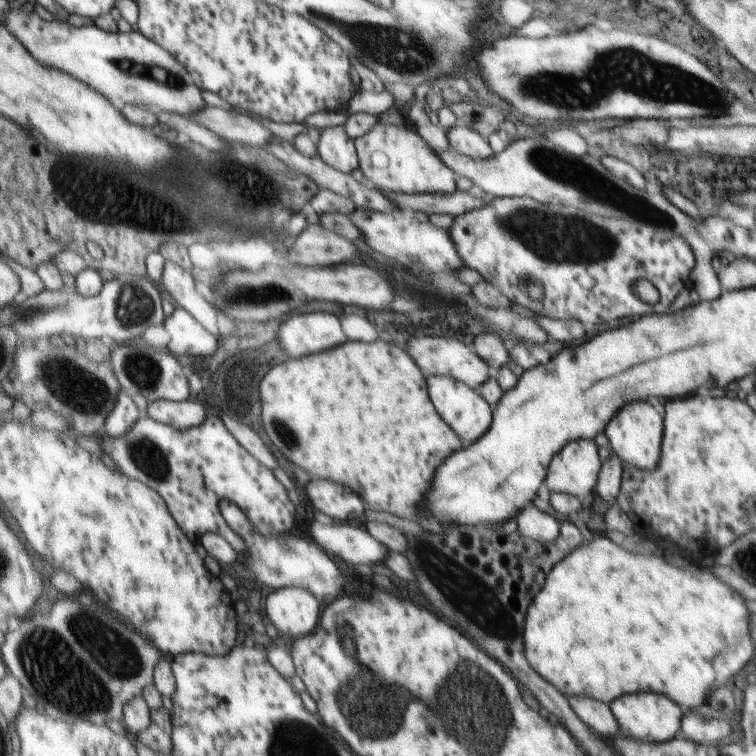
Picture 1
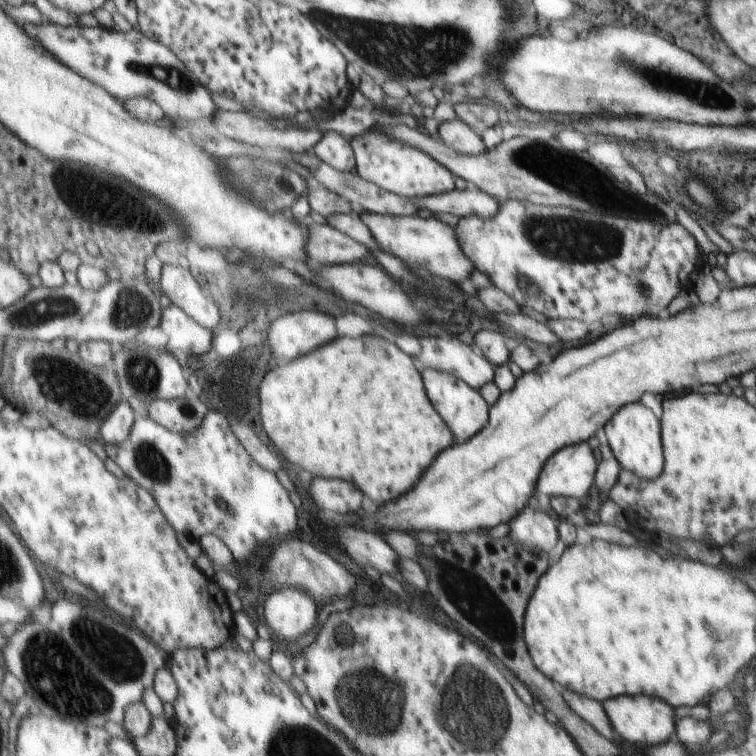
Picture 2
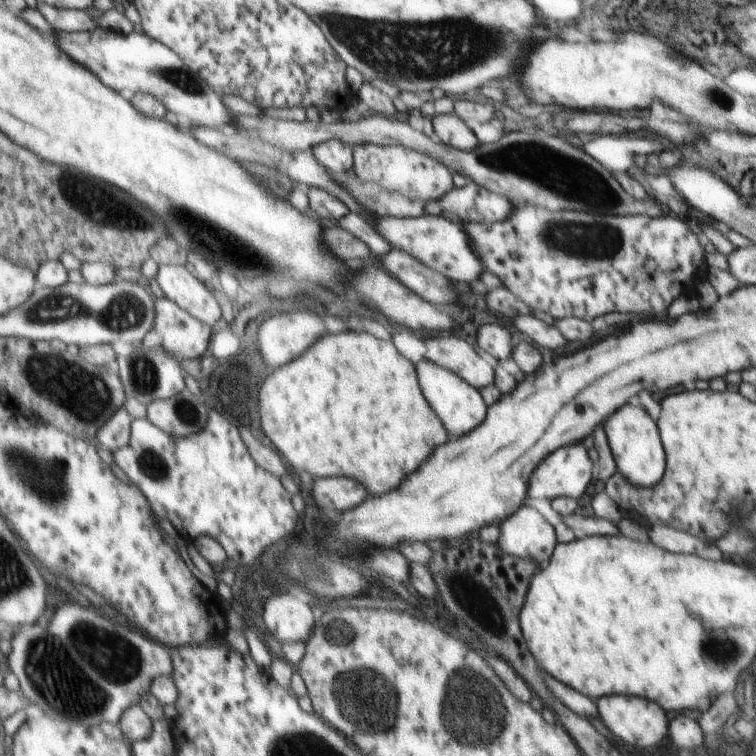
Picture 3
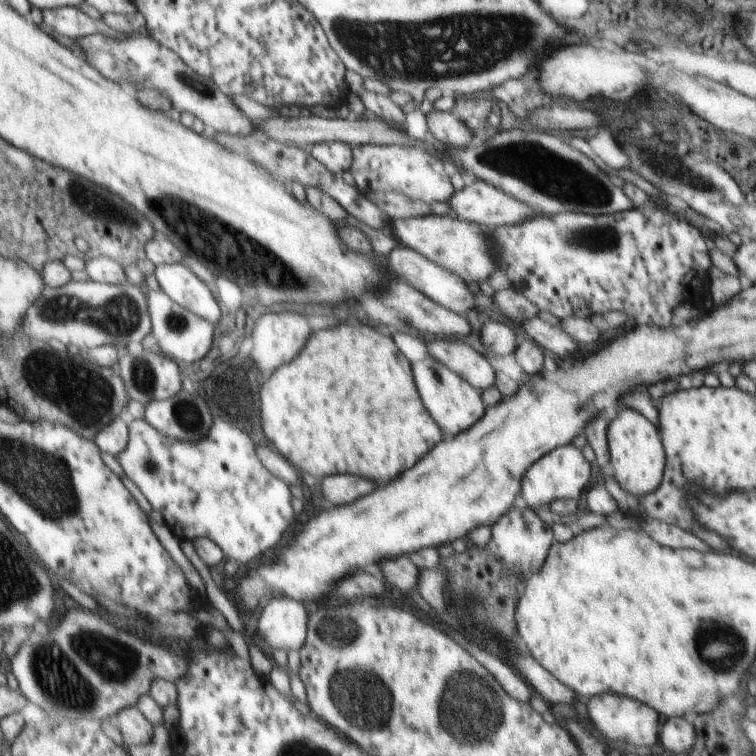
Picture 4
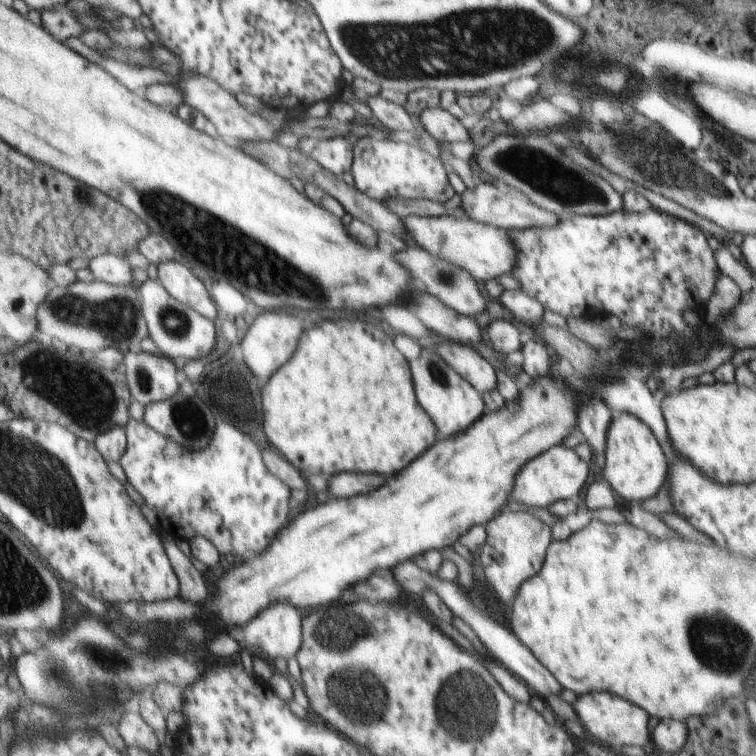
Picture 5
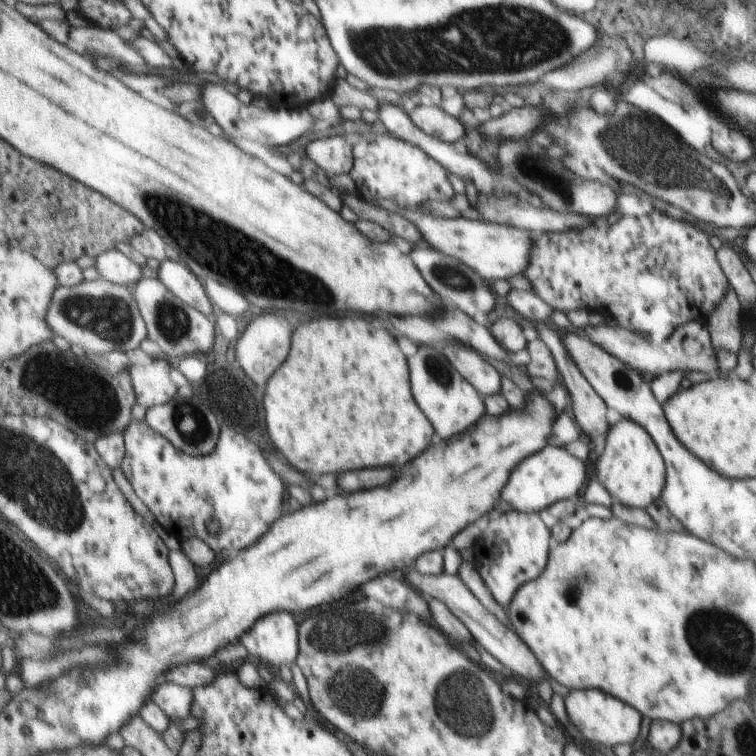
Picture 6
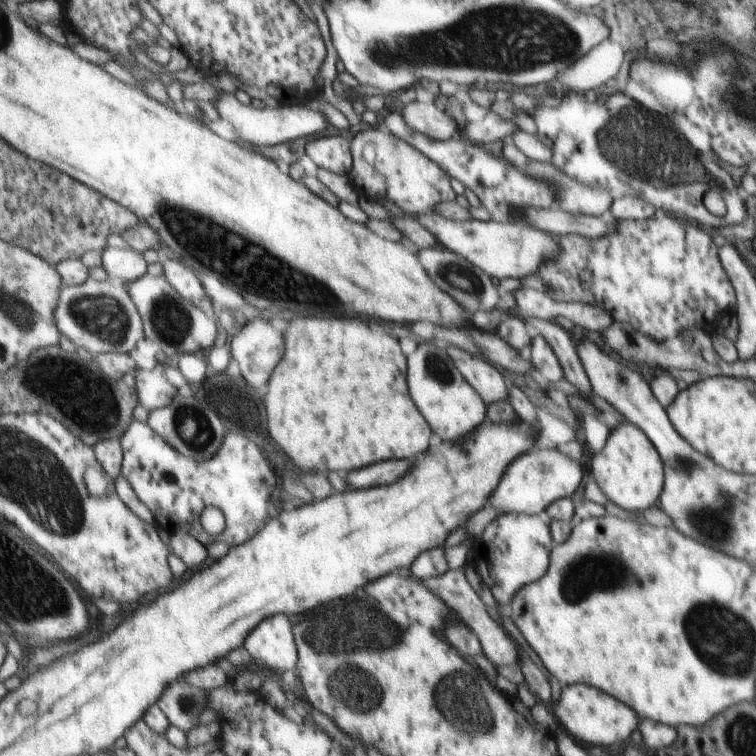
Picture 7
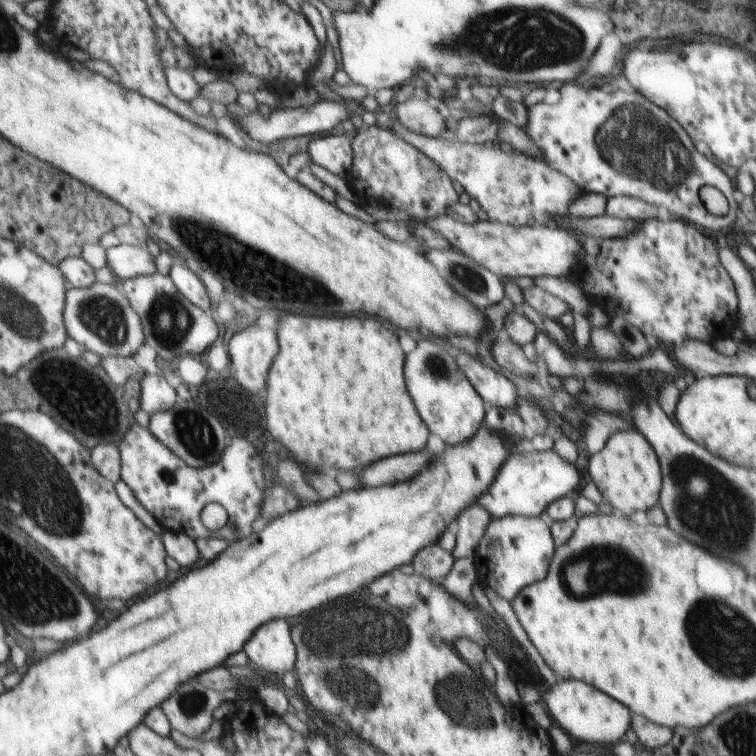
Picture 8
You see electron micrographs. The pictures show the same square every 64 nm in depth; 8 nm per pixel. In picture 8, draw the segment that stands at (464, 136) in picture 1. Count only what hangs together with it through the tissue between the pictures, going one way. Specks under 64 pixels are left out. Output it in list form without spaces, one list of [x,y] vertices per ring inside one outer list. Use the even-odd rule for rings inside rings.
[[[411,97],[403,103],[397,103],[395,116],[396,121],[407,130],[428,137],[445,136],[448,132],[444,119],[428,101],[420,101]]]

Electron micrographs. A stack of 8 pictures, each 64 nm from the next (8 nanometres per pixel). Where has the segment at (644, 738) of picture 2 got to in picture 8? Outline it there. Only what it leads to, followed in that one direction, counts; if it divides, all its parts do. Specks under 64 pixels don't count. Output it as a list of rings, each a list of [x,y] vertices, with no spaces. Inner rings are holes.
[[[561,680],[539,693],[543,696],[537,696],[533,692],[533,698],[537,698],[537,702],[547,708],[549,716],[569,738],[573,736],[578,744],[585,742],[608,748],[625,736],[629,722],[632,722],[632,718],[629,718],[630,711],[624,705],[581,680]]]

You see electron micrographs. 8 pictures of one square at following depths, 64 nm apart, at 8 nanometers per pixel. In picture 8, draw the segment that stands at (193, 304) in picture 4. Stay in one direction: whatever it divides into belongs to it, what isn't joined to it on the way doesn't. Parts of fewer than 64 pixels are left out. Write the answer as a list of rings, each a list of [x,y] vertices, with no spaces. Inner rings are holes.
[[[177,259],[170,267],[169,275],[175,282],[179,292],[188,298],[193,304],[204,309],[205,312],[211,313],[213,306],[209,300],[209,294],[203,286],[199,272],[189,266],[185,266],[185,262]]]

